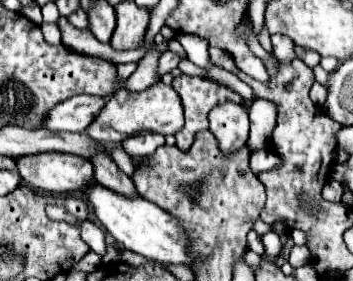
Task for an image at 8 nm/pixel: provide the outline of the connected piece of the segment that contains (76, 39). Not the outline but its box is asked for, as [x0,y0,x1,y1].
[58,17,146,65]

